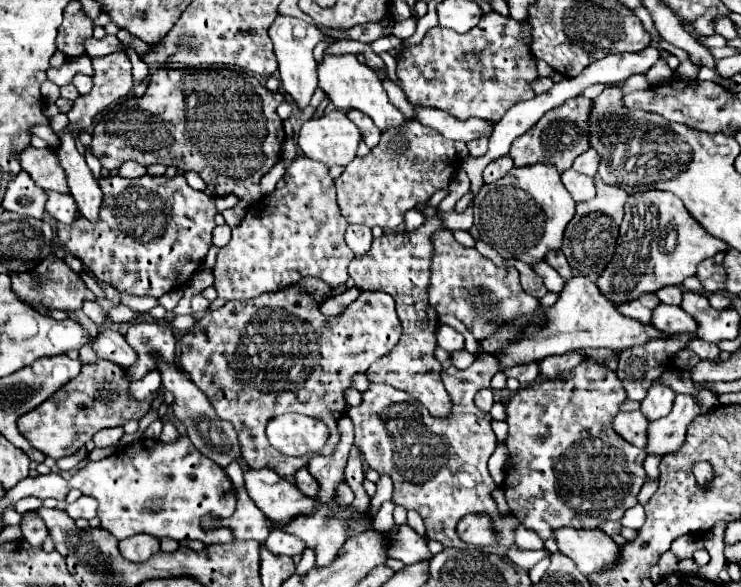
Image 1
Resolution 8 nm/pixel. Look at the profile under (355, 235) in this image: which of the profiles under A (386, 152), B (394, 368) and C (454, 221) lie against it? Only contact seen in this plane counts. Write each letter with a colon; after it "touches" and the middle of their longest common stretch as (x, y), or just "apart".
A: touches (360, 224)
B: touches (368, 250)
C: apart

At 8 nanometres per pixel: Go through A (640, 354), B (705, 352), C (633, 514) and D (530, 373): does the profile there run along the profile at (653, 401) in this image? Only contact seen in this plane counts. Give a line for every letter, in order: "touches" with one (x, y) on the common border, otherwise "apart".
A: touches (647, 391)
B: apart
C: apart
D: apart

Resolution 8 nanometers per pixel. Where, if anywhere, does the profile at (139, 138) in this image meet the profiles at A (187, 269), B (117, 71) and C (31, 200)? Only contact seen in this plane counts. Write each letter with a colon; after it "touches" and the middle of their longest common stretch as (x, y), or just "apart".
A: touches (209, 194)
B: touches (120, 100)
C: apart

